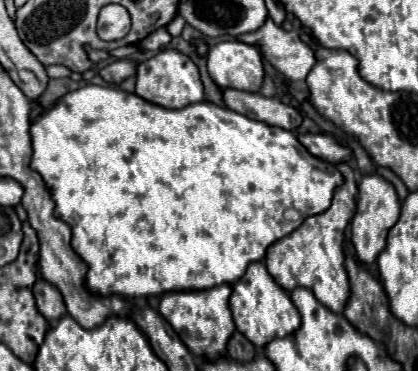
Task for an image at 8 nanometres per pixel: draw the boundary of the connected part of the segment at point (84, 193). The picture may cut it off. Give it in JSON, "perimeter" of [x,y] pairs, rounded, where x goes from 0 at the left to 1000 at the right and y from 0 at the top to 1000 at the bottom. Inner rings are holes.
{"perimeter":[[[208,226],[199,237],[184,237],[175,248],[151,253],[127,291],[108,296],[74,329],[74,377],[79,377],[79,420],[74,420],[74,453],[98,469],[127,544],[132,544],[132,582],[151,598],[160,598],[175,620],[170,663],[179,668],[184,690],[208,712],[208,776],[218,787],[237,787],[237,798],[266,798],[266,792],[289,792],[304,803],[328,803],[328,798],[380,798],[395,787],[414,782],[490,782],[510,776],[524,765],[562,765],[591,728],[600,706],[629,701],[639,668],[696,631],[706,615],[720,609],[730,582],[778,571],[792,550],[797,518],[806,501],[821,496],[816,464],[797,447],[782,442],[778,431],[763,431],[744,420],[706,372],[701,356],[687,356],[677,345],[639,340],[629,329],[600,323],[572,302],[529,291],[505,275],[471,275],[452,280],[447,291],[433,296],[404,296],[376,280],[361,280],[342,270],[328,253],[294,248],[282,235],[227,232]],[[701,561],[711,566],[715,588],[711,593],[687,593],[682,566]]]}

